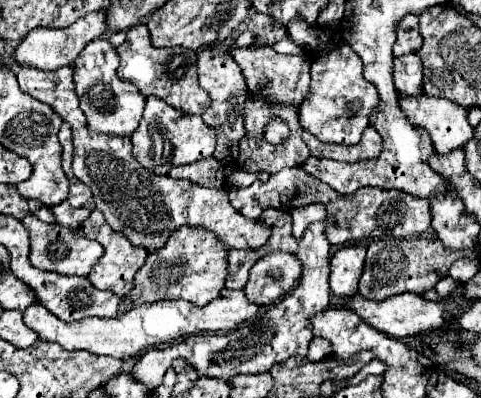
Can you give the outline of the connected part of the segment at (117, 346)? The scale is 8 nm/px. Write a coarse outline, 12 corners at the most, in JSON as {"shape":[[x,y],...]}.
{"shape":[[243,290],[205,306],[139,304],[121,318],[63,322],[23,312],[41,340],[119,360],[257,314]]}

